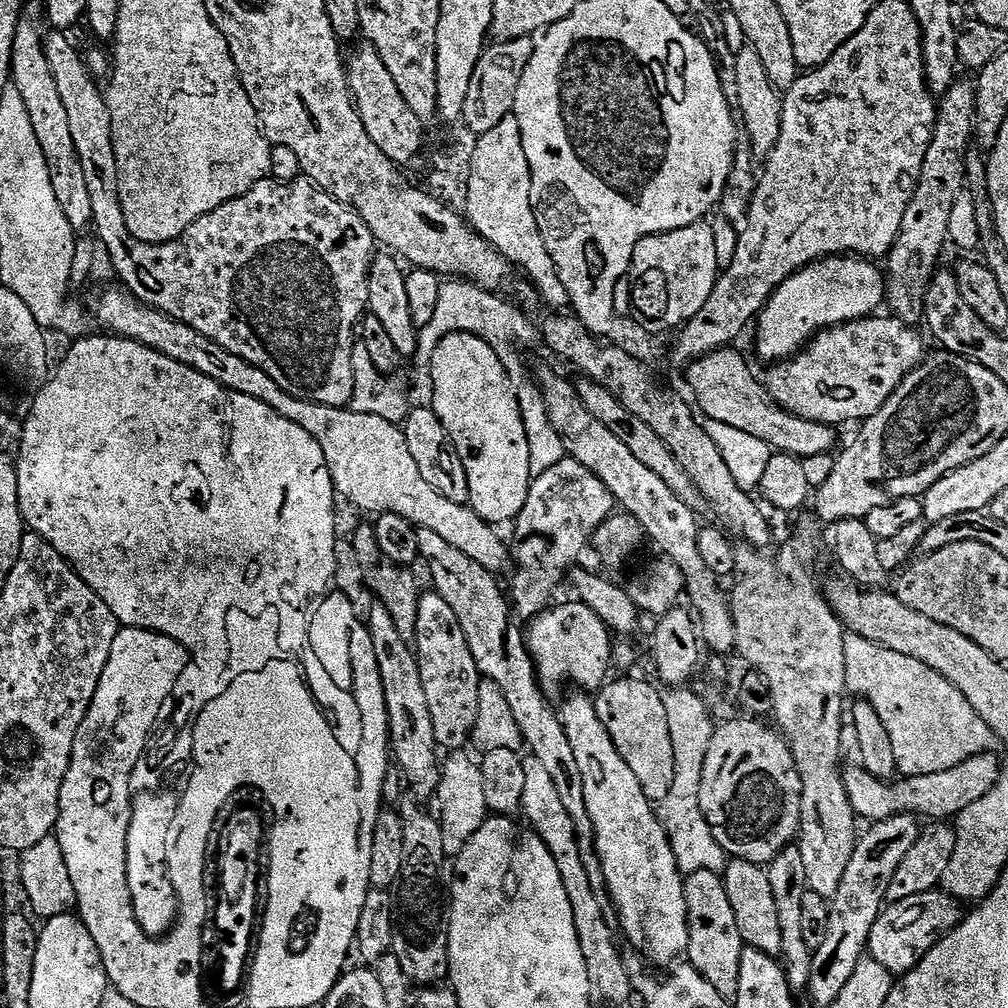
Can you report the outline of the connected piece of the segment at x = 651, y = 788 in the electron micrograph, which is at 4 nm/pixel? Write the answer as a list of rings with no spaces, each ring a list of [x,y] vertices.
[[[614,680],[605,683],[595,693],[598,718],[602,722],[602,726],[606,726],[606,730],[610,734],[618,754],[622,754],[626,766],[630,766],[630,770],[634,770],[634,778],[638,778],[638,782],[649,800],[662,801],[674,786],[674,742],[670,738],[670,722],[666,718],[666,706],[661,689],[655,683],[653,683],[654,685],[647,684],[644,680]]]

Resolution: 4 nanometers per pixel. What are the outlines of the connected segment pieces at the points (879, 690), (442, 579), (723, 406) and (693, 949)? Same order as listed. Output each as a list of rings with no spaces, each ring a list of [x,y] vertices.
[[[853,632],[845,635],[844,649],[846,650],[847,691],[851,695],[853,692],[853,697],[867,700],[870,706],[874,706],[874,710],[878,710],[878,718],[882,718],[882,726],[886,726],[886,734],[890,734],[890,742],[894,746],[896,771],[901,777],[950,770],[950,766],[958,766],[966,762],[966,758],[989,751],[993,747],[992,731],[988,729],[986,722],[982,722],[978,710],[970,706],[962,690],[958,690],[947,678],[935,672],[930,666],[918,662],[918,658],[898,654]]]
[[[416,528],[417,550],[419,559],[428,567],[432,575],[435,591],[439,592],[446,602],[450,602],[450,610],[458,617],[458,626],[462,626],[462,634],[466,634],[466,642],[470,646],[470,654],[474,654],[474,662],[478,666],[481,677],[492,680],[506,694],[506,702],[510,702],[510,710],[514,713],[514,722],[518,722],[518,733],[523,743],[528,744],[527,751],[546,766],[550,778],[554,778],[554,786],[558,786],[558,794],[562,798],[562,806],[566,806],[566,814],[570,814],[570,822],[576,827],[578,846],[582,854],[582,864],[586,866],[586,874],[590,874],[590,886],[600,894],[605,891],[604,867],[600,864],[600,855],[596,852],[596,835],[594,822],[590,818],[590,810],[586,808],[586,794],[582,786],[582,774],[578,774],[578,762],[574,758],[574,750],[570,750],[570,738],[566,738],[564,721],[552,709],[549,693],[545,692],[540,677],[536,674],[536,665],[528,653],[525,637],[511,636],[508,633],[508,612],[510,616],[510,600],[500,589],[500,584],[493,573],[487,572],[474,558],[466,558],[462,550],[450,546],[434,530]]]
[[[731,347],[717,348],[715,352],[707,352],[701,360],[687,365],[688,384],[696,395],[699,411],[703,415],[705,412],[708,420],[726,422],[726,426],[734,426],[734,430],[746,430],[746,434],[753,438],[762,438],[762,442],[771,444],[777,453],[799,458],[831,453],[836,444],[837,429],[831,424],[807,420],[781,408],[768,393],[761,377],[759,380],[754,376],[751,366],[732,351]]]
[[[698,870],[684,881],[686,906],[688,907],[687,963],[696,969],[722,998],[735,1001],[738,994],[738,966],[745,950],[744,939],[738,930],[738,918],[734,918],[734,906],[726,898],[724,877],[719,872]]]

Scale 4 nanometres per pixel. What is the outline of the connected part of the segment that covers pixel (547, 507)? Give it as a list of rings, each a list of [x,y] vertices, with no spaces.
[[[562,459],[556,466],[550,466],[546,474],[533,479],[526,502],[514,521],[516,573],[512,576],[510,600],[515,615],[517,612],[524,622],[531,622],[553,603],[552,595],[560,579],[563,576],[565,579],[584,547],[593,543],[598,526],[613,515],[616,507],[616,499],[606,490],[602,478],[586,470],[577,460]]]

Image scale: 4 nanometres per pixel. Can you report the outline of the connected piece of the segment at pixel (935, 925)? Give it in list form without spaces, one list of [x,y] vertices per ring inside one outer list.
[[[923,892],[901,900],[898,904],[888,904],[870,930],[867,955],[882,962],[882,966],[886,966],[886,970],[893,974],[903,974],[911,970],[940,941],[941,936],[954,931],[961,922],[962,911],[960,912],[960,904],[956,901],[959,899],[945,892]]]

